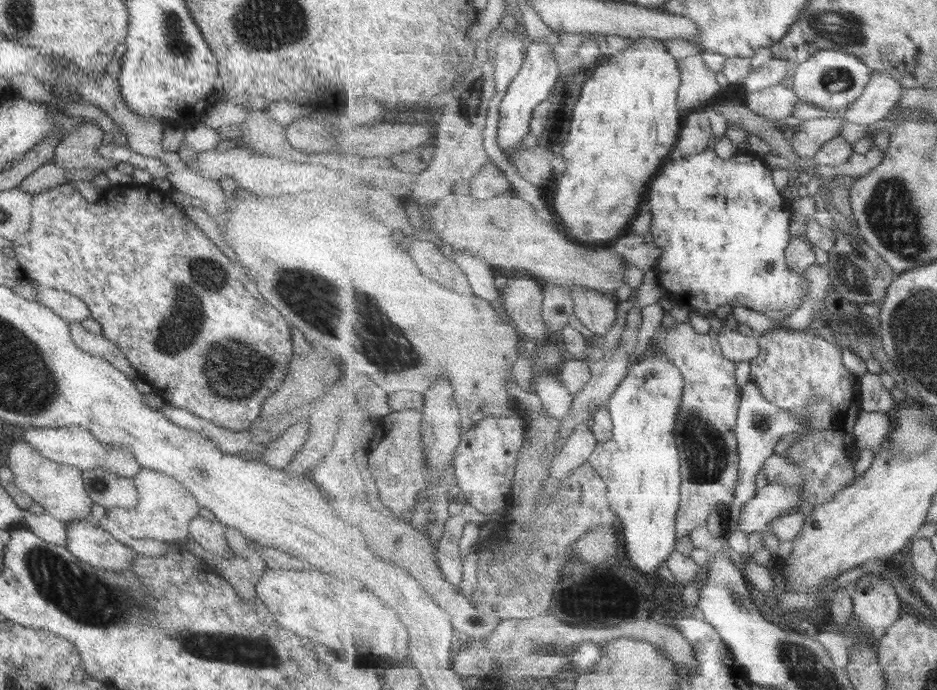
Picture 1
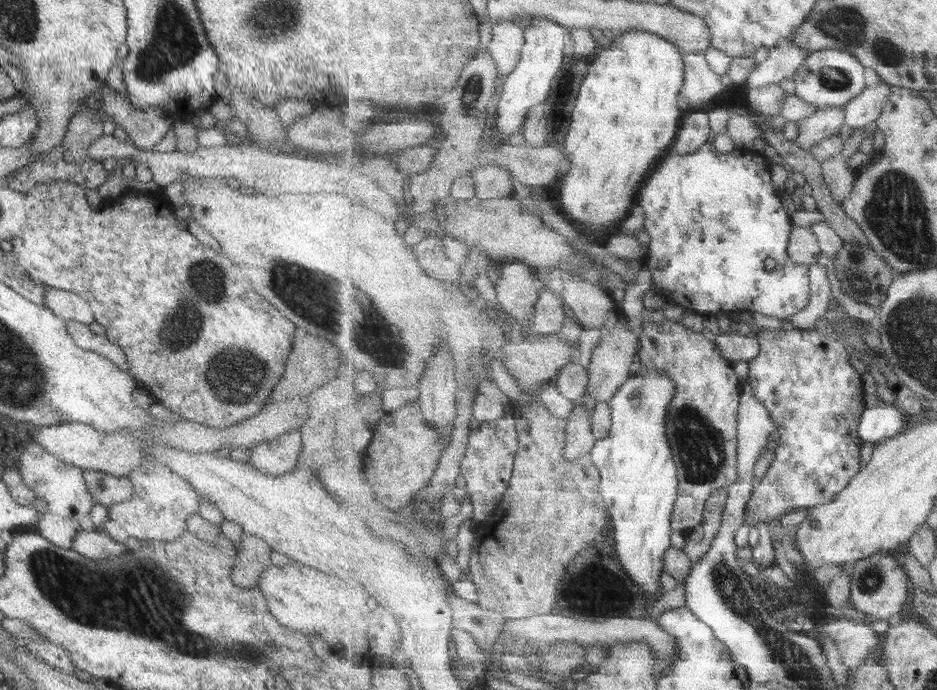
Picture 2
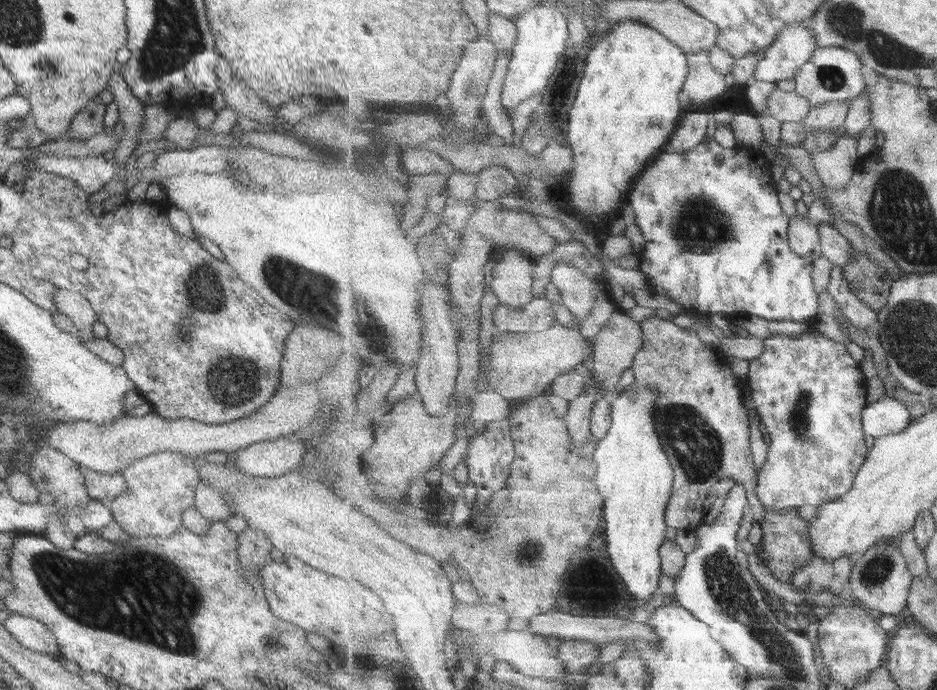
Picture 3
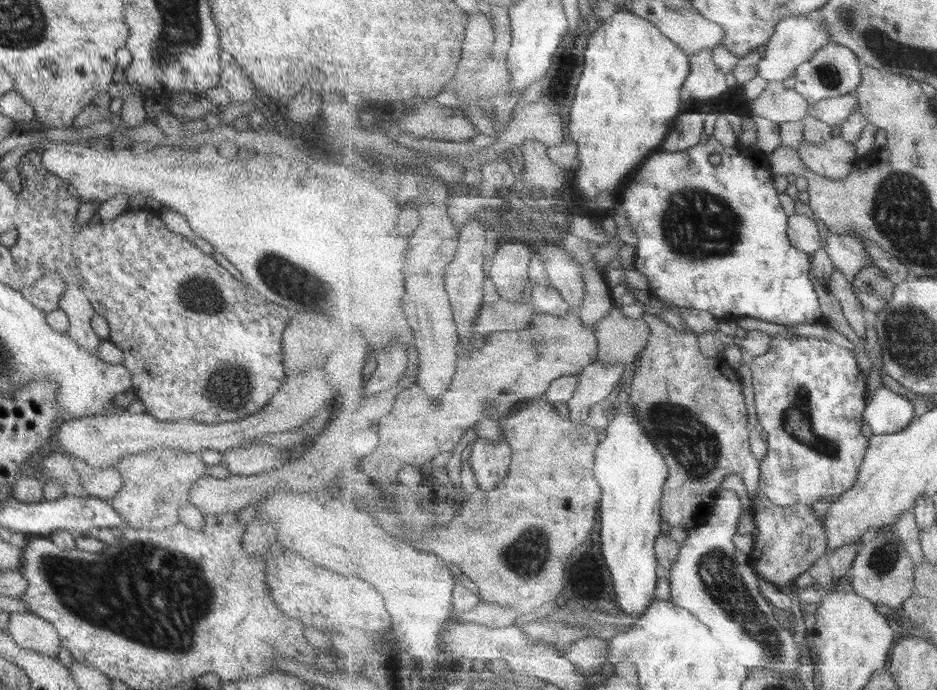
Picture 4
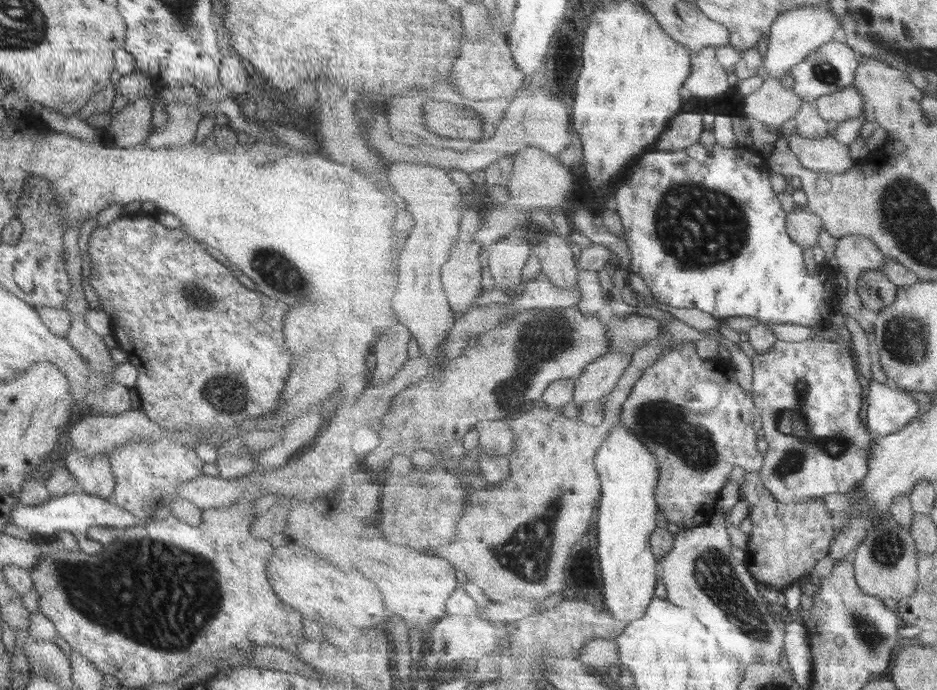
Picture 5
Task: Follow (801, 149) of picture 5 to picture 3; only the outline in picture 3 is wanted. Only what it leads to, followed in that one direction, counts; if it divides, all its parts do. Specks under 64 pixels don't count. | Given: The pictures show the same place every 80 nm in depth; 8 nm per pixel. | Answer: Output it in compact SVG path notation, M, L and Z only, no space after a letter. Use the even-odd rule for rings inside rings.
M846 134L838 139L831 150L810 152L813 166L822 182L830 188L847 188L861 162L859 140Z

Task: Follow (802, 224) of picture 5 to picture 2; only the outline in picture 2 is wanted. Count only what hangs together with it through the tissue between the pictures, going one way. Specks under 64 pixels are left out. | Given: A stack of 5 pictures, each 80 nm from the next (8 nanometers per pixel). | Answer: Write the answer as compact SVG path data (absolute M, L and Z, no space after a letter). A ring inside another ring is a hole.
M793 225L788 245L788 253L795 262L815 265L819 262L822 246L817 235L804 226Z

